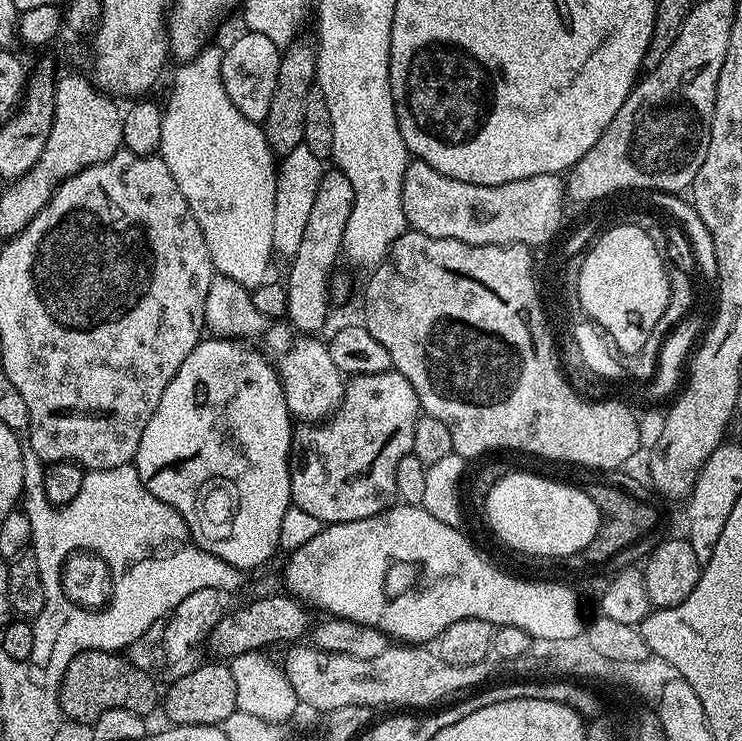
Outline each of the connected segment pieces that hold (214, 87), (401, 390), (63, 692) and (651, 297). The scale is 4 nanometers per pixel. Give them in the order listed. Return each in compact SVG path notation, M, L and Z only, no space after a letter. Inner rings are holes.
M204 47L193 60L185 60L179 65L176 72L176 81L172 84L172 94L168 98L168 104L163 105L164 121L162 122L162 142L160 143L159 157L170 166L170 174L174 174L174 182L178 182L178 190L182 190L182 198L190 206L202 234L206 238L206 246L210 250L213 269L219 275L230 278L241 284L243 288L253 290L269 279L268 263L274 260L272 239L274 238L274 194L276 193L276 170L278 167L277 157L272 147L266 142L266 134L263 127L257 121L246 118L230 102L230 94L226 94L226 86L222 86L222 62L224 61L224 48Z
M389 370L382 374L362 374L351 377L344 386L344 399L327 422L321 423L312 432L305 444L297 443L290 457L290 490L292 504L314 514L321 525L354 522L376 516L397 499L394 473L398 462L412 455L414 426L422 409L414 386L406 382L402 373Z
M95 648L89 652L79 652L66 666L66 674L60 683L60 710L67 719L83 724L92 724L98 714L106 714L111 708L134 710L148 718L158 708L157 681L147 672L138 670L128 661L127 655L112 650Z
M636 224L616 228L615 233L603 233L603 241L592 257L579 261L579 272L575 276L578 298L583 308L583 315L597 328L603 329L603 335L612 339L614 348L624 351L633 357L646 346L646 338L650 338L650 330L654 330L658 318L662 318L662 310L666 310L666 302L670 298L668 289L668 268L661 249L654 246L650 234Z

